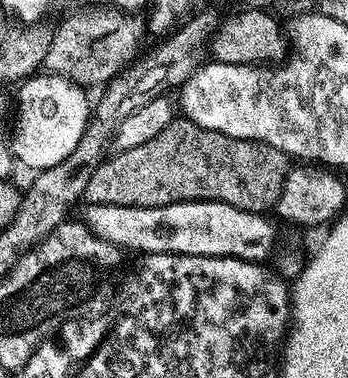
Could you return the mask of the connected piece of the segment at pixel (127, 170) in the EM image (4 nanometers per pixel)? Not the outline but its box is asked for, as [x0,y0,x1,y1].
[81,115,292,214]

